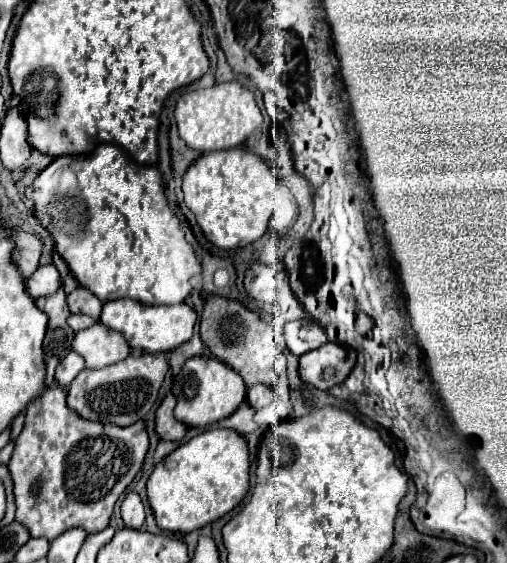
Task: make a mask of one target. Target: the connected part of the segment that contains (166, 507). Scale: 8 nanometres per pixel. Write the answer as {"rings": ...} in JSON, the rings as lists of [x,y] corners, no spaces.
{"rings":[[[210,429],[172,451],[152,471],[146,491],[158,527],[170,533],[190,533],[214,523],[242,503],[250,489],[250,459],[246,439],[232,429]]]}

